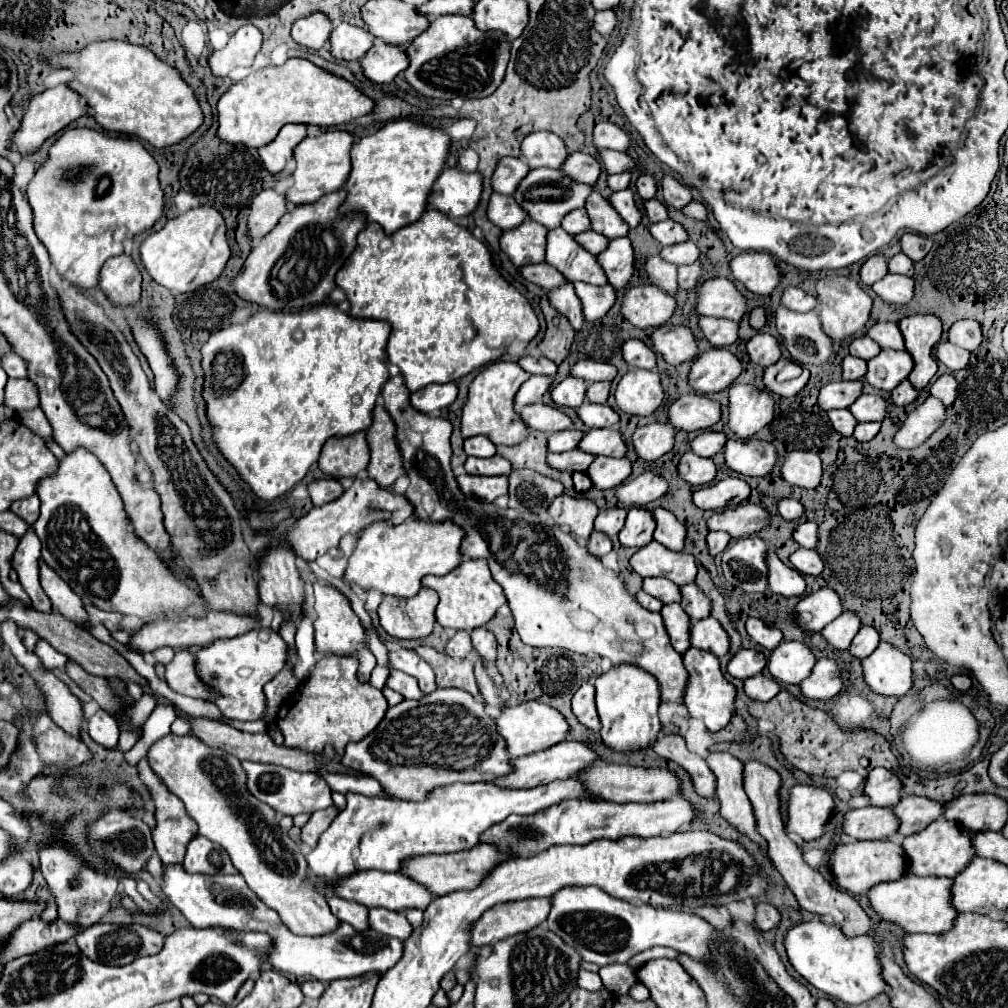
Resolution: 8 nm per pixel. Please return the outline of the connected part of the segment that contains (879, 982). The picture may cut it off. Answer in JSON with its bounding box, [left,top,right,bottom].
[784,920,888,1004]

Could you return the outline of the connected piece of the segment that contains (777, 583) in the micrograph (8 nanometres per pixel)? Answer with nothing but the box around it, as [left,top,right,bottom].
[768,552,806,596]

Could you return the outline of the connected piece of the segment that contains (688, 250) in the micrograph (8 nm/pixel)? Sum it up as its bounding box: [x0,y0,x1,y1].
[660,240,700,266]

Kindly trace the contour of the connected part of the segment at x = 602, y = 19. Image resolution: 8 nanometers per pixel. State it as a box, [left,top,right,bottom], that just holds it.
[594,10,618,36]

